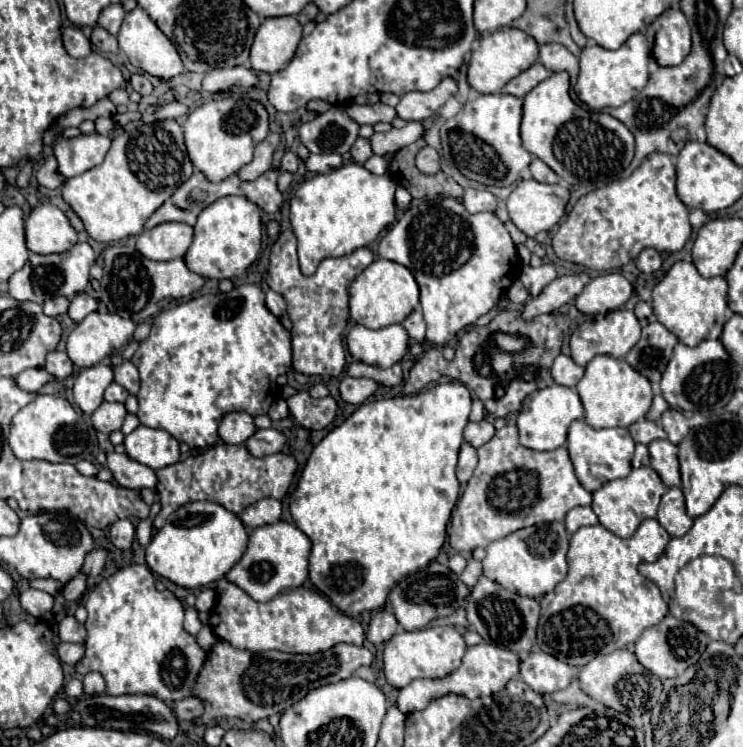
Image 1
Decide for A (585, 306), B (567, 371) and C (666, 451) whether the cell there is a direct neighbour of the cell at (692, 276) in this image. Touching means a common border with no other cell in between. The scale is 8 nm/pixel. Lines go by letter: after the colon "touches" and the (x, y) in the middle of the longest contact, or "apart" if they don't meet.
A: apart
B: apart
C: apart

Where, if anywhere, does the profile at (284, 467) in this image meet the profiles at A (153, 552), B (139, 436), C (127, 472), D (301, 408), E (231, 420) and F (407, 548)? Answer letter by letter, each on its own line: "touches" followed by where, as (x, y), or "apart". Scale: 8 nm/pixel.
A: touches (199, 500)
B: touches (168, 465)
C: touches (156, 478)
D: apart
E: touches (231, 443)
F: touches (291, 488)

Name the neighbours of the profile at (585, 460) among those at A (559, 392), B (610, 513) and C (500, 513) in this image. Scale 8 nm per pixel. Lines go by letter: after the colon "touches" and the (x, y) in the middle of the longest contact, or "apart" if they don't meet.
A: touches (568, 428)
B: touches (612, 480)
C: touches (575, 472)

